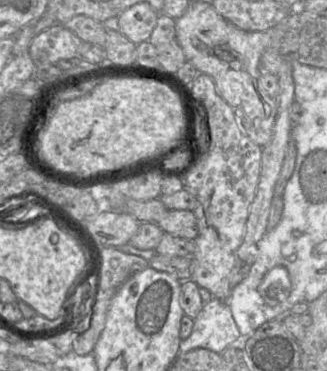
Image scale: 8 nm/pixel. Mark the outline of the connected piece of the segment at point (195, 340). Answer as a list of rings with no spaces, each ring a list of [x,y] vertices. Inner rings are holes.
[[[213,297],[194,319],[190,336],[180,341],[178,355],[194,349],[207,349],[220,354],[240,336],[228,305]]]

